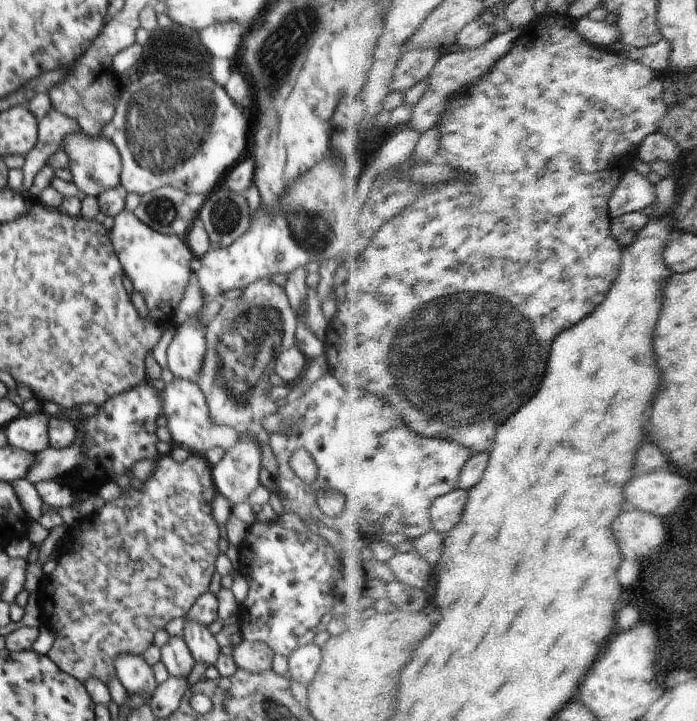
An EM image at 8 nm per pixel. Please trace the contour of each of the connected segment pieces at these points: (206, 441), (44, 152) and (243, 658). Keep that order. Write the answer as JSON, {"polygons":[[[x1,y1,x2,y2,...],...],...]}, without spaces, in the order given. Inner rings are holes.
{"polygons":[[[175,377,159,392,162,396,162,415,164,414,168,420,168,430,170,430,173,445,186,446,191,452,203,455,216,447,228,452,240,440,241,435,236,428,226,424,214,424,210,420,206,396,197,383]],[[54,107,37,124,36,146,24,155,24,166,21,168,24,172,22,186,24,191,30,190,36,174,46,166,47,160,63,147,64,138,81,130,74,118,62,114]],[[244,639,233,649,233,659,238,669,256,674,272,670,275,653,267,644]]]}

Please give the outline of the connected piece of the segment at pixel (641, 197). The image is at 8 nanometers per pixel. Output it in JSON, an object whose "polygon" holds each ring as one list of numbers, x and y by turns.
{"polygon":[[633,168,622,179,621,185,611,200,613,219,639,216,640,212,650,211,658,201,656,184,645,174]]}

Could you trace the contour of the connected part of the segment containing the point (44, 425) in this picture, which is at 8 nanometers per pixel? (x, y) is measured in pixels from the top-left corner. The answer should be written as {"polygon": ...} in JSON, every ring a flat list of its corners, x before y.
{"polygon":[[45,412,31,415,22,414,8,422,4,428,8,445,37,454,49,447,48,422]]}

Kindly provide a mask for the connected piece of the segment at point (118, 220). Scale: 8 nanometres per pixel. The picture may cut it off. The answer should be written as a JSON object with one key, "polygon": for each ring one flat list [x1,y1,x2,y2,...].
{"polygon":[[128,209,122,210,114,218,114,226,110,230,109,238,122,264,124,275,131,280,133,290,137,290,144,297,149,316,165,328,175,318,178,304,184,296,184,288,192,274,190,262,195,255,179,236,152,230]]}

